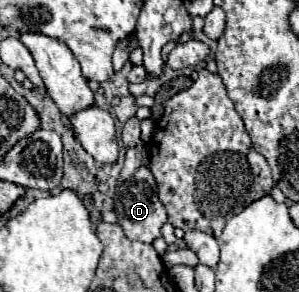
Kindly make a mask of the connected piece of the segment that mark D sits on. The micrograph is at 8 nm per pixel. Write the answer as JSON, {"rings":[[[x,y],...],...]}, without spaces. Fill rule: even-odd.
{"rings":[[[140,166],[136,174],[128,180],[124,180],[118,186],[116,198],[114,198],[114,212],[118,216],[118,224],[124,228],[126,236],[130,240],[140,240],[140,242],[154,242],[160,236],[162,224],[168,220],[164,204],[158,200],[158,188],[152,172],[146,166]]]}

